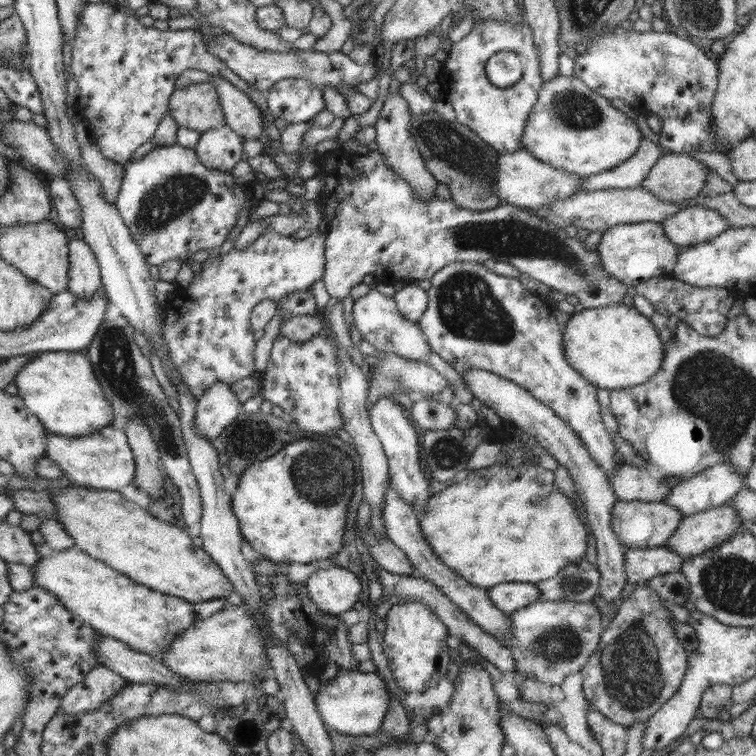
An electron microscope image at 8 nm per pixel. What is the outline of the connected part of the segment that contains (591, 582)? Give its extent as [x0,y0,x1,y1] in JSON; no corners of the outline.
[534,559,600,601]

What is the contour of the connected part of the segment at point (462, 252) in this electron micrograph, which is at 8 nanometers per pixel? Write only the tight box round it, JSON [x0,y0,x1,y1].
[316,148,628,309]

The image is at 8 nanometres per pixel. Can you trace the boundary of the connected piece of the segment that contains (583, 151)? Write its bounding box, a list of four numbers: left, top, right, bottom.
[522,74,642,178]

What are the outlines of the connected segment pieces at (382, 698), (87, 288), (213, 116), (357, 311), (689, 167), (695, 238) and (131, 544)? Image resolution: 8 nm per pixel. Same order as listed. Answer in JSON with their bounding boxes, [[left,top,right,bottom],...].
[[312,670,390,736],[68,234,102,299],[168,83,225,133],[352,288,432,362],[640,152,712,204],[660,206,730,248],[48,485,234,604]]

